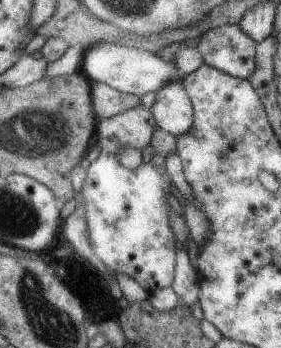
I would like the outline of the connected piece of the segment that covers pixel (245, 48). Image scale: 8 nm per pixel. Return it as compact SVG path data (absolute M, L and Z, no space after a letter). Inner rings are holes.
M239 24L223 25L211 28L200 37L198 49L204 59L204 64L210 64L214 68L231 76L247 80L251 72L255 70L255 54L257 54L257 42L252 40L241 30Z

